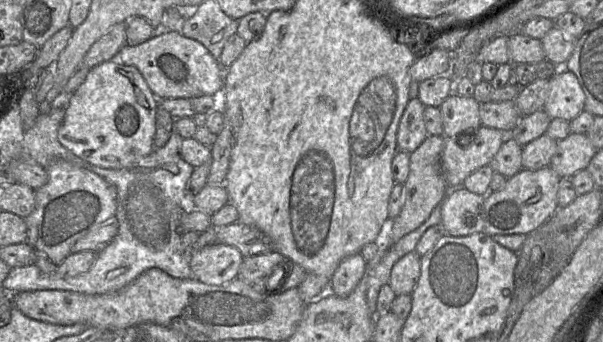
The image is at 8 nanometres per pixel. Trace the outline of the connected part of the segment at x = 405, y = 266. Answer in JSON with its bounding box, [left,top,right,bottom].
[389,251,421,296]

